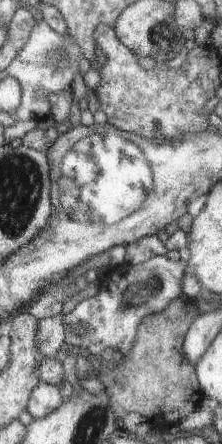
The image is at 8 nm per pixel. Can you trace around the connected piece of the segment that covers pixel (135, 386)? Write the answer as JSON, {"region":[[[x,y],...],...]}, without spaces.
{"region":[[[182,293],[176,297],[165,309],[160,312],[149,314],[142,319],[137,326],[137,333],[132,348],[123,356],[120,372],[101,372],[97,375],[106,388],[110,406],[116,418],[120,421],[128,413],[141,414],[152,427],[166,428],[176,427],[176,424],[190,416],[204,397],[201,391],[195,366],[190,364],[182,350],[185,334],[189,326],[200,316],[200,310],[196,307],[196,300]]]}

